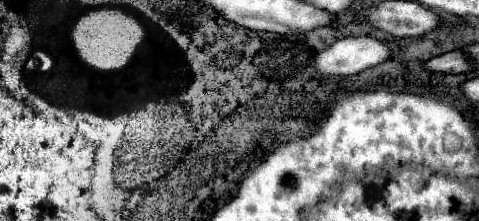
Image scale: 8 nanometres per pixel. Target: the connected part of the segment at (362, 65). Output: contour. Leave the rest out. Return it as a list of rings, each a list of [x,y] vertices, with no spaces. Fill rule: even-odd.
[[[372,36],[336,40],[316,56],[320,76],[352,76],[390,60],[390,48]]]

